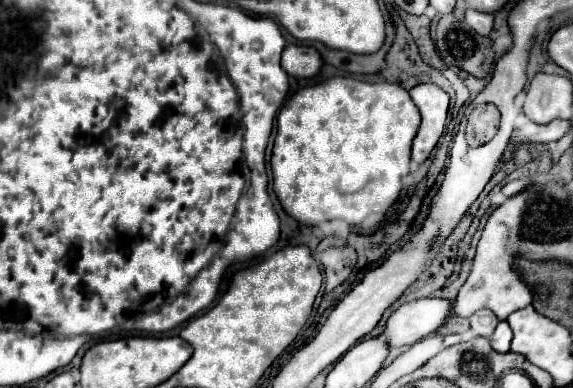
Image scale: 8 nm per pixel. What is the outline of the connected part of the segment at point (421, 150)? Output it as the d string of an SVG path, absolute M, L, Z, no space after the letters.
M417 84L409 90L409 94L421 112L421 126L413 140L411 160L415 164L423 164L431 156L437 140L445 130L449 94L435 84Z

